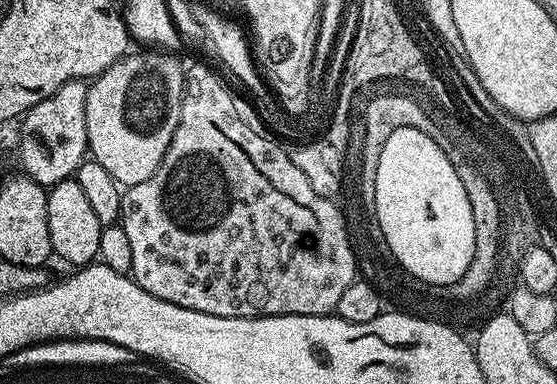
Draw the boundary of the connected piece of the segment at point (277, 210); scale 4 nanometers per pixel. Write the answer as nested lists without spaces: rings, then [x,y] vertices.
[[[195,63],[192,67],[186,68],[183,76],[183,104],[179,110],[179,124],[173,133],[173,139],[169,145],[169,149],[165,153],[165,157],[161,161],[161,165],[157,165],[157,169],[153,173],[153,177],[149,177],[145,181],[141,181],[137,185],[126,188],[123,191],[123,210],[121,212],[121,226],[125,234],[129,237],[130,252],[132,254],[132,267],[130,276],[135,280],[137,285],[141,285],[141,289],[145,289],[145,293],[153,293],[153,297],[157,297],[161,301],[169,301],[173,305],[181,305],[185,309],[193,309],[197,313],[209,313],[213,317],[229,317],[230,319],[256,319],[258,315],[329,315],[332,314],[337,305],[337,300],[341,297],[341,293],[345,293],[345,289],[349,289],[349,285],[357,278],[357,268],[355,258],[353,257],[353,249],[349,248],[344,239],[345,221],[343,215],[339,212],[338,206],[332,200],[321,197],[317,193],[313,193],[313,188],[309,185],[309,181],[305,181],[305,173],[301,173],[301,169],[297,169],[297,165],[293,165],[290,154],[284,149],[278,138],[273,137],[271,131],[268,130],[266,124],[259,119],[258,113],[252,104],[248,102],[242,94],[238,95],[235,91],[227,88],[227,83],[215,71],[210,71],[203,63]]]

